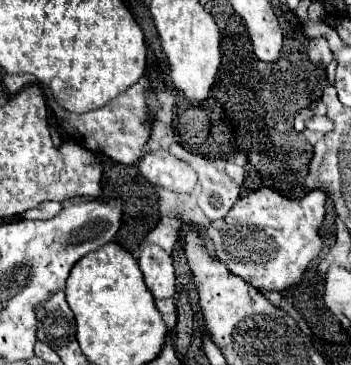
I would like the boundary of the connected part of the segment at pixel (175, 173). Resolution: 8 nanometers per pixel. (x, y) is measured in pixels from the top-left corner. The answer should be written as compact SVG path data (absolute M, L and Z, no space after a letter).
M165 150L149 152L135 168L147 182L173 192L191 192L197 184L197 172Z

